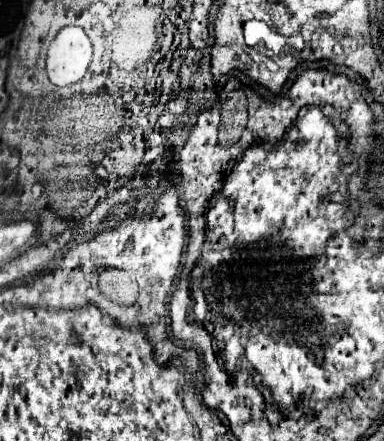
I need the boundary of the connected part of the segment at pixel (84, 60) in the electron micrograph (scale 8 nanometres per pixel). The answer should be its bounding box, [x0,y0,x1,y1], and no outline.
[46,27,92,87]

